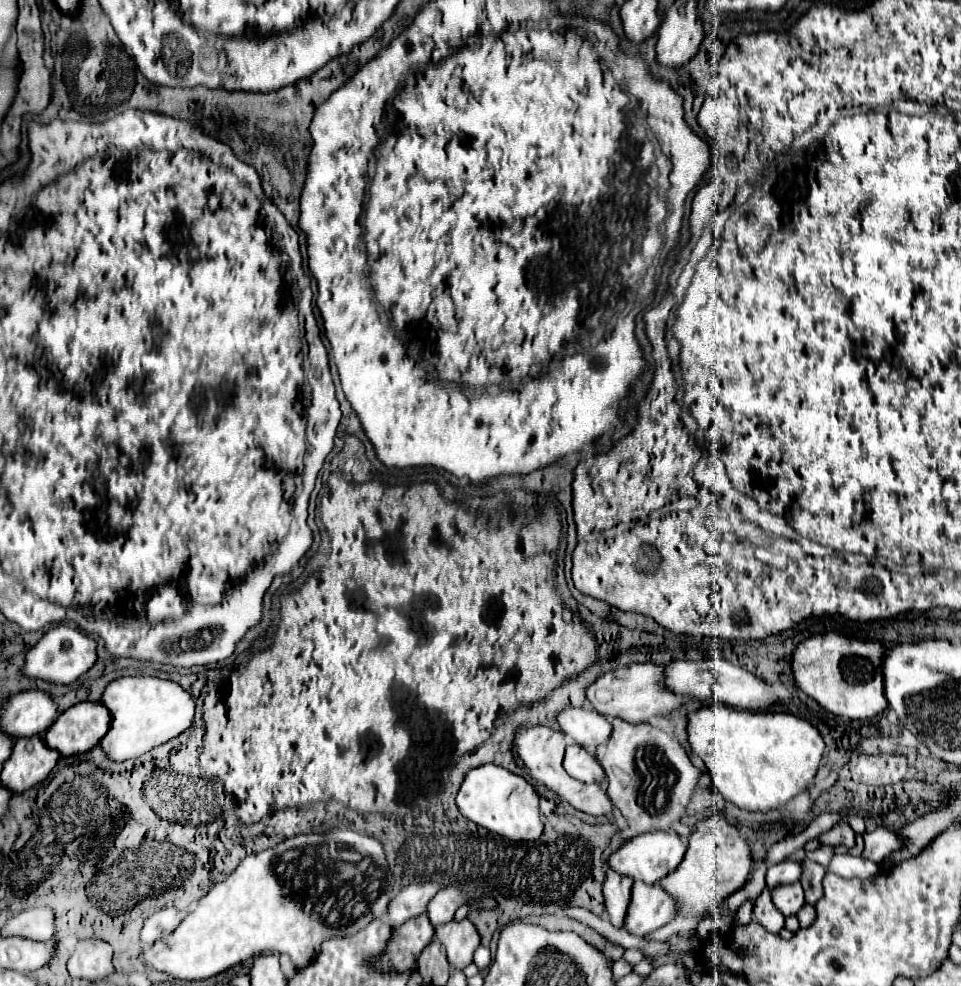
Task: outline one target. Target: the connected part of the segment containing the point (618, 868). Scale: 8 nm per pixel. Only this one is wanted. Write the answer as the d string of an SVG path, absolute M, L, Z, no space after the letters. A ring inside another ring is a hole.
M662 830L648 832L648 834L640 834L636 838L630 838L622 846L618 846L618 850L614 850L606 858L604 866L610 866L614 872L618 872L622 876L630 876L632 880L656 884L662 878L666 878L666 874L670 874L678 868L678 864L684 858L684 852L686 852L686 842L680 840L674 832L662 832Z

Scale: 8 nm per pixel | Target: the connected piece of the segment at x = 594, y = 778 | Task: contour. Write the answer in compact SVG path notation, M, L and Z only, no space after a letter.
M566 746L566 758L564 758L566 772L580 780L580 782L596 782L600 784L604 780L604 770L598 764L598 760L586 752L582 746Z

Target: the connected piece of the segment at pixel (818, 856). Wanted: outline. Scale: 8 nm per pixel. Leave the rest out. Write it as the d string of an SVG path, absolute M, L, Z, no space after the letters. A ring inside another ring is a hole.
M822 846L822 848L814 850L814 852L806 852L806 858L808 858L808 860L814 860L814 862L818 862L818 864L822 864L822 866L828 866L832 854L834 854L834 852L832 852L830 846Z

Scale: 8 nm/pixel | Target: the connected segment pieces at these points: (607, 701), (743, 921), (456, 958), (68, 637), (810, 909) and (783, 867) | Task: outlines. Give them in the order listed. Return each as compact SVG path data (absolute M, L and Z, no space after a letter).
M630 664L616 672L606 672L596 682L592 682L586 690L586 700L592 708L606 718L622 718L626 722L646 722L652 716L670 714L676 710L686 698L676 696L660 686L662 666L656 664Z
M747 900L737 911L734 918L732 928L736 926L747 925L751 921L751 915L753 912L753 900Z
M470 920L448 922L436 928L436 938L446 950L448 962L456 970L464 970L472 962L474 950L480 946L480 936Z
M56 626L48 630L40 638L40 642L26 654L24 672L30 678L42 678L46 682L56 682L56 684L72 684L96 664L98 660L96 646L98 646L96 640L88 634L82 634L80 630L68 626Z
M806 904L796 916L798 916L798 920L800 920L800 928L806 928L806 926L810 926L810 924L814 922L814 918L816 918L816 910L814 910L814 906Z
M782 860L778 864L774 864L772 868L768 868L766 872L766 888L772 890L780 884L794 884L800 880L800 862L792 862L792 860Z

